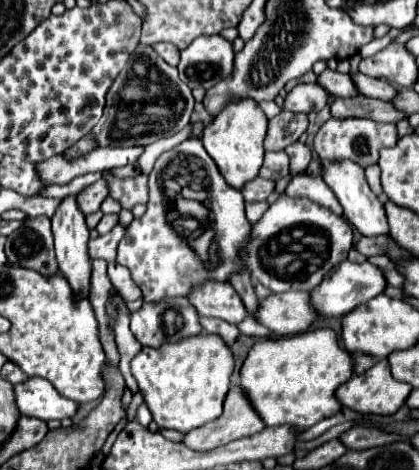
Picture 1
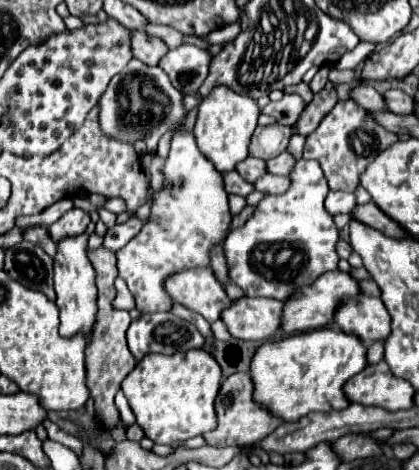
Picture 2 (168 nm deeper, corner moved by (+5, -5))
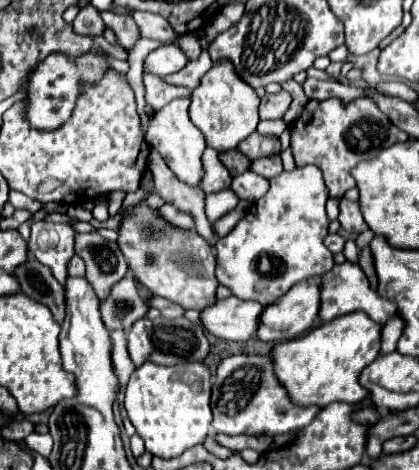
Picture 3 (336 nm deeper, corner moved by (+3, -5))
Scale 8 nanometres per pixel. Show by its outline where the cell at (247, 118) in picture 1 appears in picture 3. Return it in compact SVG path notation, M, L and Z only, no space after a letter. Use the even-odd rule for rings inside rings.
M220 60L214 64L198 82L192 92L190 118L200 128L210 148L226 152L236 148L244 138L248 138L258 126L258 104L260 98L252 86L248 86L234 70L230 60Z

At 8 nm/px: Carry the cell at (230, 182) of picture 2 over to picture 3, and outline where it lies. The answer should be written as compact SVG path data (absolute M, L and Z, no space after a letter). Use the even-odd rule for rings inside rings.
M206 148L204 156L202 156L202 164L204 164L204 176L202 176L200 188L206 194L228 188L228 184L232 182L232 176L224 168L224 164L220 164L218 152L214 148Z

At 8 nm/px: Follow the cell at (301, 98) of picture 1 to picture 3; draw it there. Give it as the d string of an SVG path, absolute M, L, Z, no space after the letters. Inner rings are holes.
M284 90L278 94L266 94L260 102L260 120L276 120L282 118L292 102L292 96Z

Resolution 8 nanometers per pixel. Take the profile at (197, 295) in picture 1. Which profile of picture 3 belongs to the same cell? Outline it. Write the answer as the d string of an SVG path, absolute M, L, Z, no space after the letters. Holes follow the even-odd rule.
M146 200L122 208L122 222L118 228L118 246L128 260L132 276L146 286L152 294L180 304L182 308L200 310L206 304L216 302L216 258L214 248L196 232L180 230L166 222L156 208L150 208Z

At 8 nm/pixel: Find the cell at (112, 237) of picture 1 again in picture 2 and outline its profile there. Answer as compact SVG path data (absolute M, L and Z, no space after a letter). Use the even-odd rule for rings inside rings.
M132 216L132 218L130 218L128 222L124 222L124 224L116 224L114 228L110 228L110 230L106 232L102 246L104 246L106 250L110 250L110 252L120 250L124 244L128 244L128 242L140 232L142 224L144 224L144 220L138 220L136 216Z

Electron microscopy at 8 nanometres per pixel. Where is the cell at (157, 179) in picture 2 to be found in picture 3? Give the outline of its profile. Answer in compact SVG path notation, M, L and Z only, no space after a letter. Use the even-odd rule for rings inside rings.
M158 152L150 154L150 170L154 174L154 186L156 192L162 194L162 198L166 198L166 202L174 204L180 210L192 212L196 216L196 230L202 232L202 236L212 242L214 238L214 230L212 224L208 222L206 214L204 214L204 192L200 192L200 188L188 186L182 180L178 180L170 168L166 166L166 162L162 160L162 156Z

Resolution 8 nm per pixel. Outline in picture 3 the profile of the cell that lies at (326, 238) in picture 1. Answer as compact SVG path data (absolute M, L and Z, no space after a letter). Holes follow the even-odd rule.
M316 166L294 168L292 172L282 172L270 178L270 190L248 208L244 218L232 228L230 234L214 244L216 280L222 286L230 288L236 298L254 300L262 306L268 306L284 296L284 292L288 292L296 282L328 272L328 268L334 266L334 260L332 252L324 246L324 238L328 234L328 216L324 210L326 200L328 190L324 188L320 170Z

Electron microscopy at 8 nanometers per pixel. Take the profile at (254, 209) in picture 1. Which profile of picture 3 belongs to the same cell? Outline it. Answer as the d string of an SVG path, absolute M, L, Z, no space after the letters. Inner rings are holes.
M228 188L216 194L208 194L206 196L206 216L210 222L222 218L226 212L234 210L238 204L238 196Z

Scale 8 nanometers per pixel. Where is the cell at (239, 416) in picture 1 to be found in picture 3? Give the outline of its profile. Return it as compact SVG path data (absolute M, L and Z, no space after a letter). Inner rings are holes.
M228 356L224 358L214 376L212 384L212 428L216 432L236 436L236 434L250 434L250 436L278 436L286 432L296 432L308 426L314 416L320 412L316 406L296 406L290 402L286 388L274 374L272 358L270 356Z

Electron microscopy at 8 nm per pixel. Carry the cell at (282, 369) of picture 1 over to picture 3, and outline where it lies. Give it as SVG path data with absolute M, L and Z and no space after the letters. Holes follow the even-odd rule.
M350 312L328 324L312 328L300 338L280 342L272 350L274 372L286 386L288 396L300 406L328 406L332 402L360 404L368 398L368 390L360 386L358 376L380 354L382 326L368 318L366 312Z

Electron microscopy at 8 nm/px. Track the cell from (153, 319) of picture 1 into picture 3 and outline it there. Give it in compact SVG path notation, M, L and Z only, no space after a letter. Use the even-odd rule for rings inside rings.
M142 318L132 326L126 340L128 340L130 360L136 366L148 360L152 360L154 364L162 364L162 366L174 366L182 362L202 362L208 356L208 340L206 340L204 328L186 318L174 318L174 320Z

